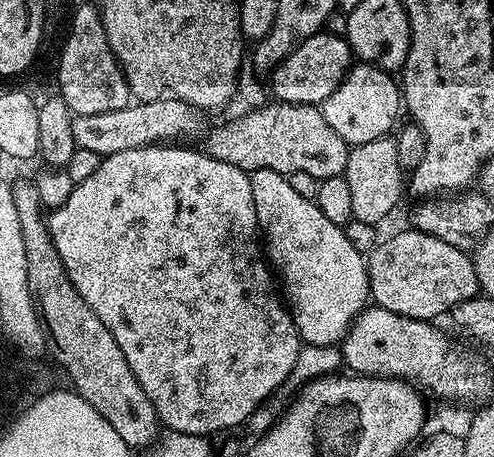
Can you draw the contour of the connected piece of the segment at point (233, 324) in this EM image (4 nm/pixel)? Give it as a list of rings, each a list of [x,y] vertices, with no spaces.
[[[158,144],[104,155],[94,174],[74,185],[71,196],[67,196],[67,204],[48,211],[47,221],[55,252],[59,252],[59,260],[63,262],[63,268],[67,268],[71,284],[75,284],[79,296],[87,300],[95,316],[103,320],[107,332],[115,336],[115,344],[119,344],[119,352],[123,352],[135,380],[139,380],[143,392],[147,392],[147,400],[155,404],[160,425],[180,434],[213,436],[216,430],[244,427],[248,423],[255,408],[264,406],[285,382],[303,343],[292,313],[279,293],[278,283],[277,286],[273,283],[274,275],[259,241],[249,174],[235,168],[235,164],[215,160],[200,149],[184,150],[183,147],[181,144]]]

